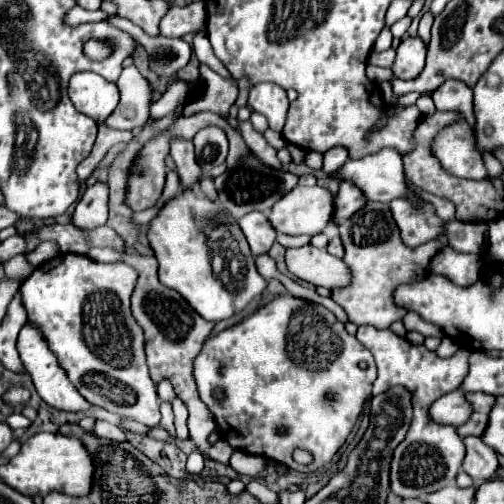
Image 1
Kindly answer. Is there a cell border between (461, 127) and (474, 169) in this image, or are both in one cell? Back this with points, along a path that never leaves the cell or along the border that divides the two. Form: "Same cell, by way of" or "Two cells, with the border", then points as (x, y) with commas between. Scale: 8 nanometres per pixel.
Same cell, by way of (466, 144)

